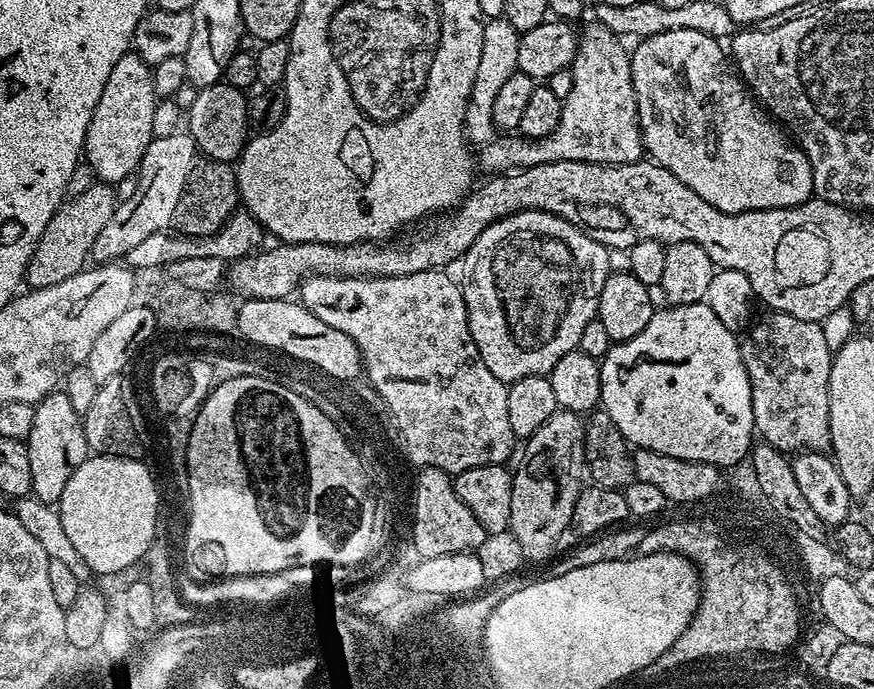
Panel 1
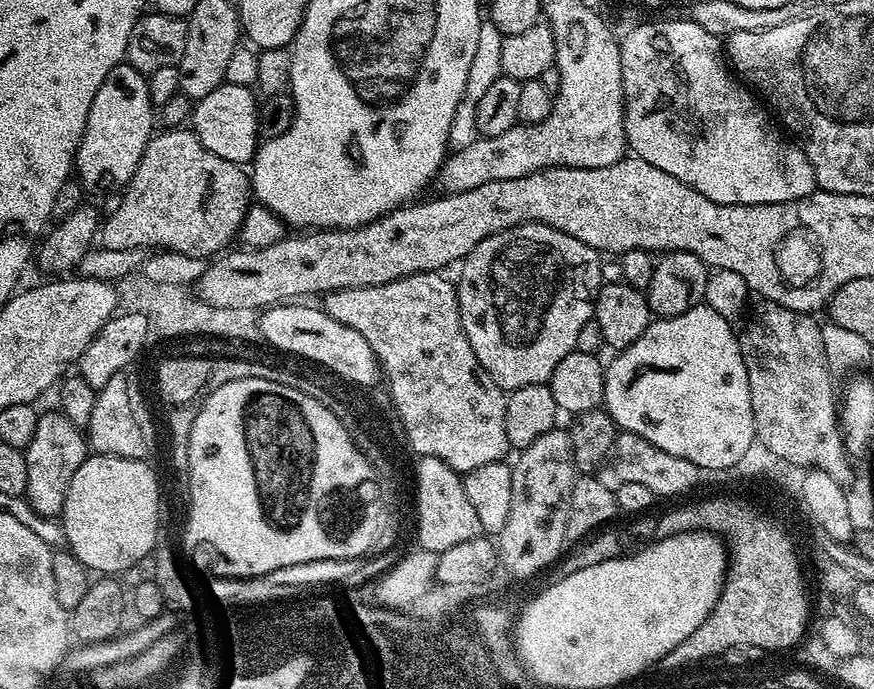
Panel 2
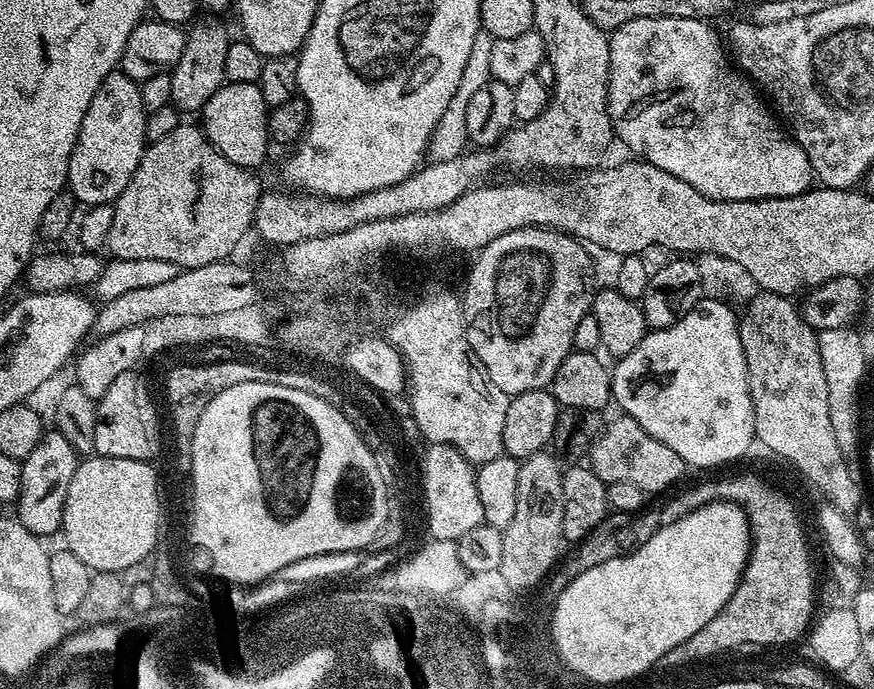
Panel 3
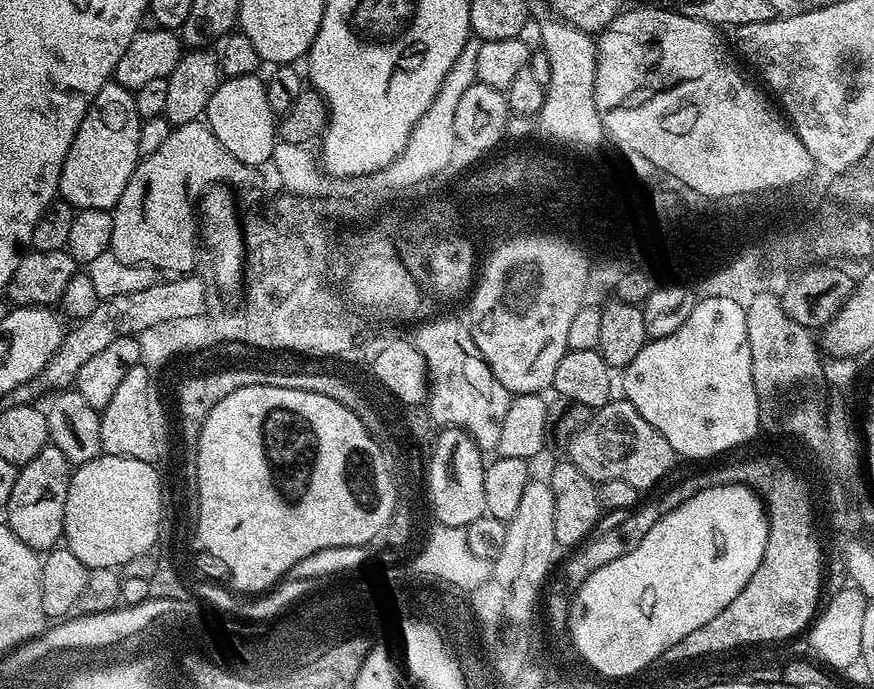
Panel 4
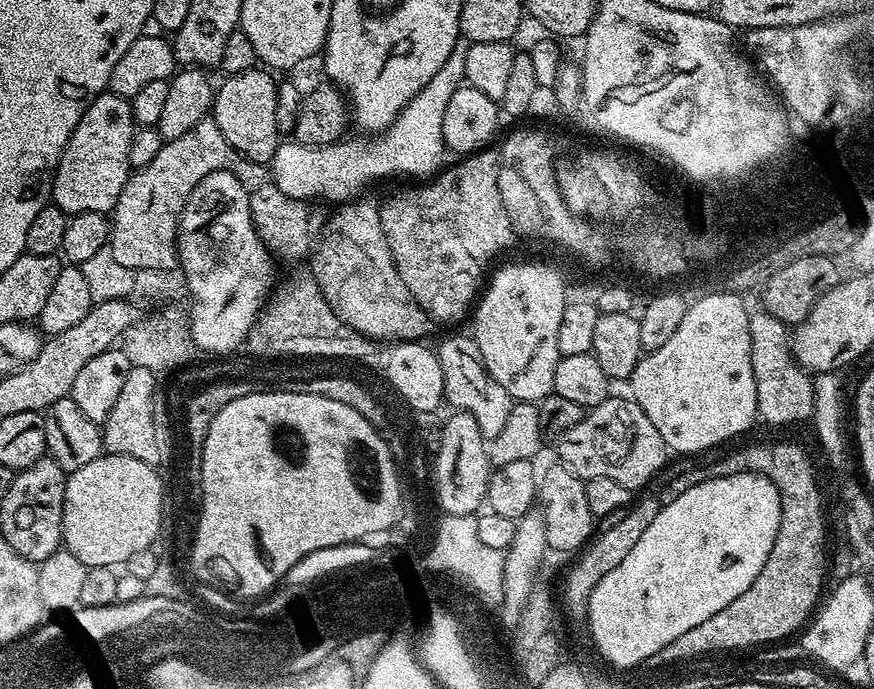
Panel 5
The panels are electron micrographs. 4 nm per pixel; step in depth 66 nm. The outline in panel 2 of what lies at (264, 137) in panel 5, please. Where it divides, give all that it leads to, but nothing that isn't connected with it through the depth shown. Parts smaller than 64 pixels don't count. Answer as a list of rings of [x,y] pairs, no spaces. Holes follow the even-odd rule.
[[[219,84],[206,98],[195,101],[190,128],[210,154],[218,154],[218,158],[226,158],[226,162],[247,165],[255,158],[262,140],[257,93],[246,86]]]

